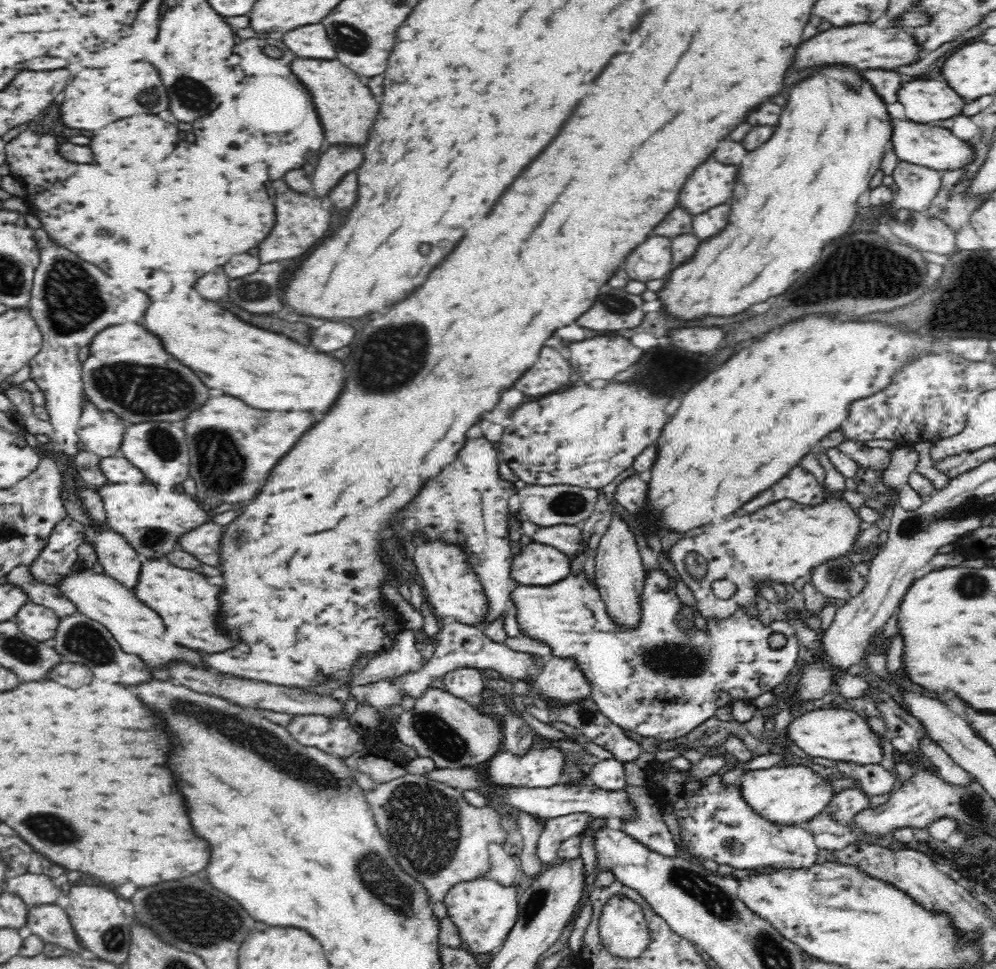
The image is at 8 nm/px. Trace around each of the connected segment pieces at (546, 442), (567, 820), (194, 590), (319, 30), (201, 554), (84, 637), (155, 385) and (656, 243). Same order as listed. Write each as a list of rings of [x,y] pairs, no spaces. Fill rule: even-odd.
[[[650,377],[628,378],[624,382],[612,380],[602,388],[578,384],[562,394],[550,394],[518,408],[512,422],[504,427],[497,447],[506,465],[528,485],[567,484],[580,488],[602,488],[621,472],[633,468],[636,458],[649,446],[657,444],[666,422],[670,420],[670,412],[666,408],[672,400],[674,394],[664,392]]]
[[[584,812],[548,820],[546,828],[540,832],[536,850],[536,854],[543,862],[543,866],[558,857],[557,850],[560,848],[563,840],[584,833],[586,826],[593,822],[594,819],[595,817],[592,814]]]
[[[142,558],[142,572],[134,594],[149,607],[152,607],[166,623],[166,629],[176,636],[176,642],[206,650],[206,652],[224,652],[238,646],[238,640],[220,628],[222,614],[222,586],[214,586],[208,578],[195,570],[174,566],[167,559],[147,560]]]
[[[310,24],[286,31],[283,36],[286,46],[302,58],[334,60],[336,50],[322,24]]]
[[[213,522],[202,524],[200,528],[182,536],[182,550],[202,561],[202,564],[220,566],[222,564],[222,548],[224,548],[224,525]]]
[[[80,612],[74,616],[60,618],[58,634],[54,636],[51,645],[62,655],[62,662],[88,666],[93,672],[94,680],[112,680],[126,686],[138,686],[154,680],[154,674],[144,659],[138,658],[136,654],[124,652],[122,645],[106,626]]]
[[[136,322],[100,331],[90,342],[89,355],[81,368],[83,392],[104,410],[122,415],[130,424],[180,422],[206,406],[210,388],[200,376],[164,348],[164,340]]]
[[[652,236],[644,246],[638,246],[630,256],[628,262],[624,264],[624,270],[628,270],[632,280],[640,282],[650,282],[662,277],[668,277],[671,273],[672,256],[670,252],[671,239],[665,236]]]

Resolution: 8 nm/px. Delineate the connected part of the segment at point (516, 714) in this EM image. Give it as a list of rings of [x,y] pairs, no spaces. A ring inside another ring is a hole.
[[[504,694],[504,706],[508,712],[500,717],[500,727],[504,736],[502,750],[524,754],[532,746],[533,739],[537,736],[536,730],[526,723],[522,712],[516,708],[516,700],[513,694]]]

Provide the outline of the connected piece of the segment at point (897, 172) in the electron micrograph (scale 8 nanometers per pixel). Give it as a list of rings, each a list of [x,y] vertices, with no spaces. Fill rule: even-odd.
[[[898,161],[892,176],[899,190],[889,208],[894,210],[898,207],[904,207],[908,210],[927,213],[932,200],[940,191],[941,171]]]

